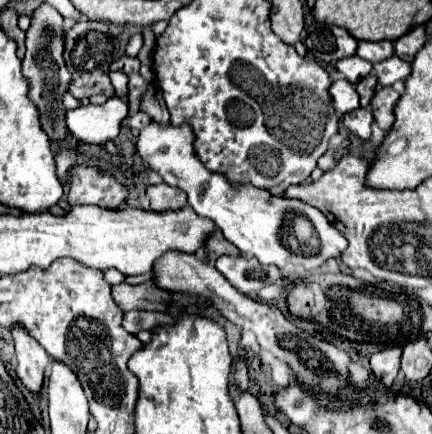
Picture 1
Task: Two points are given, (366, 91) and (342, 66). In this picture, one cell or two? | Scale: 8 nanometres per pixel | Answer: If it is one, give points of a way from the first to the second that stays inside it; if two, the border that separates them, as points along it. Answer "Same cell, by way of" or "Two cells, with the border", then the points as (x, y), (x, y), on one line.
Two cells, with the border (356, 86), (357, 84), (359, 84), (360, 81), (363, 81), (368, 75), (371, 75), (372, 73)

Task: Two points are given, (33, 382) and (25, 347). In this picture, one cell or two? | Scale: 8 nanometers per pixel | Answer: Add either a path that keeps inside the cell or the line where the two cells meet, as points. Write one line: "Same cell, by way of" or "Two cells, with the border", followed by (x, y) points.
Same cell, by way of (34, 381)

